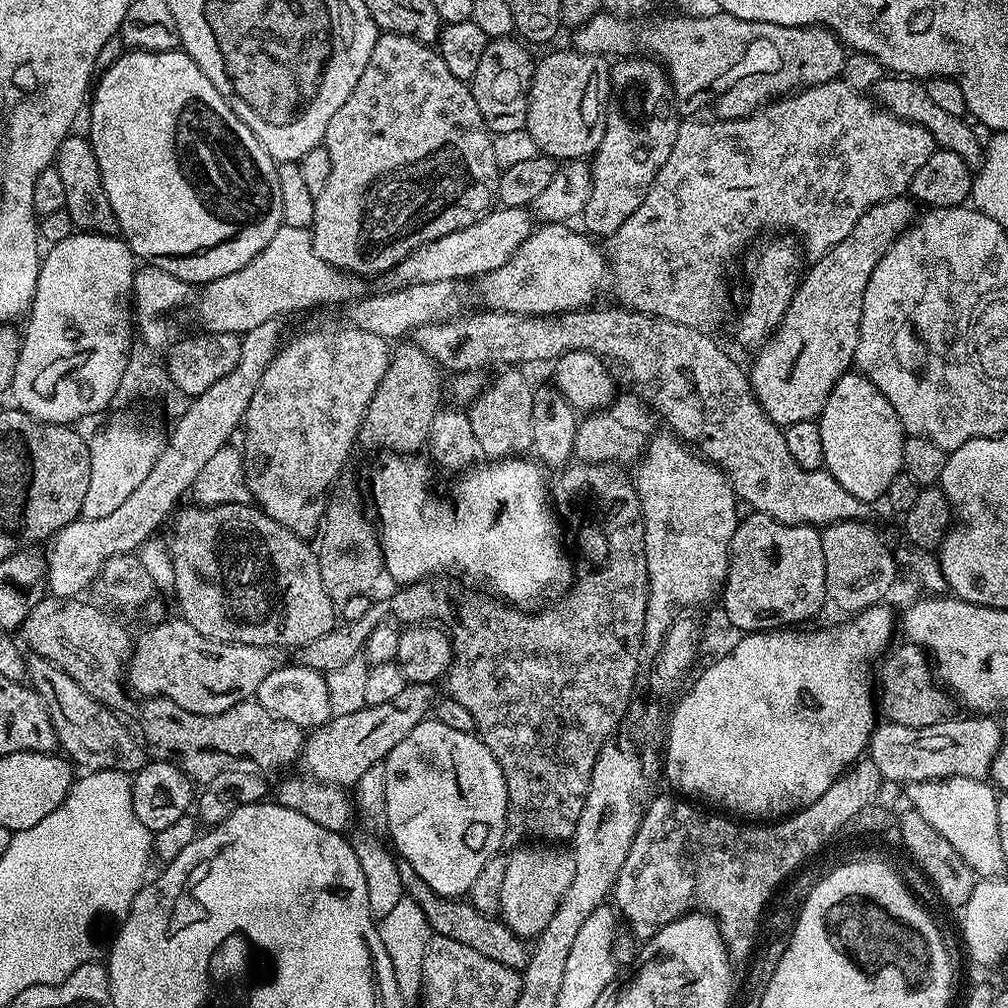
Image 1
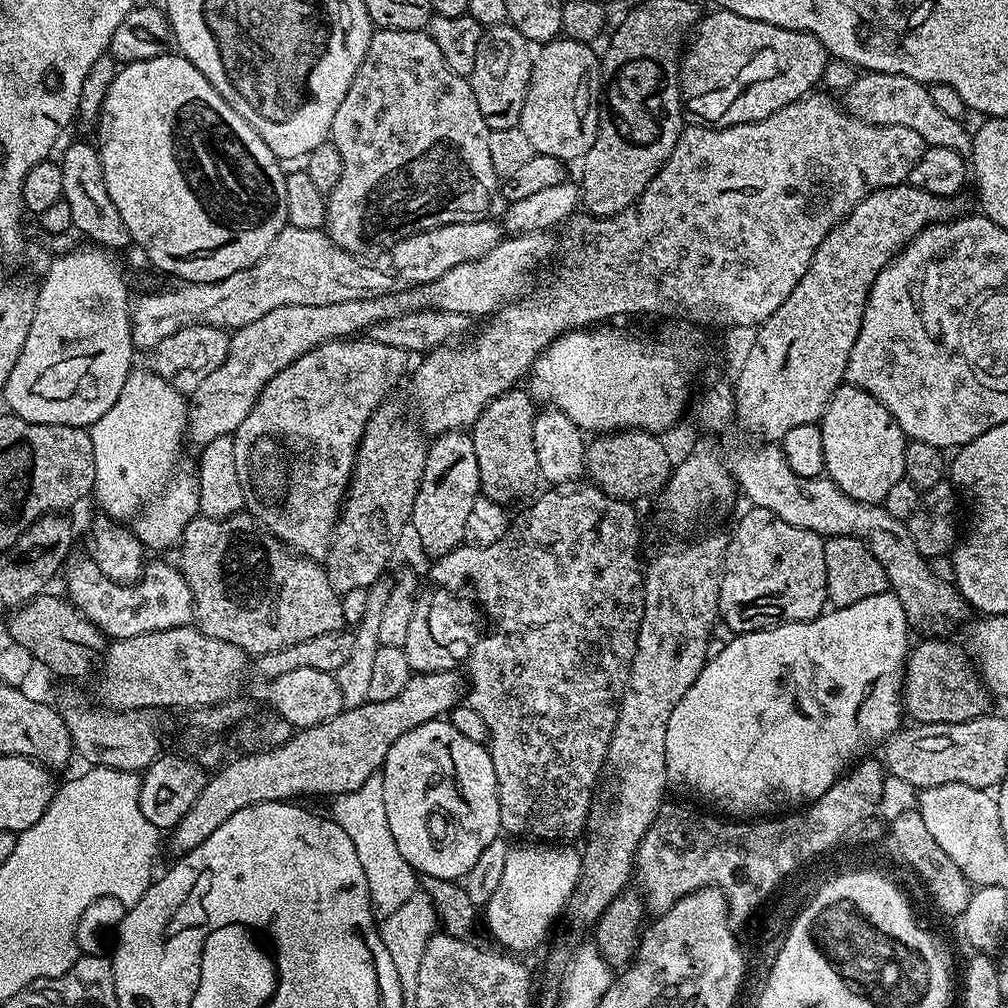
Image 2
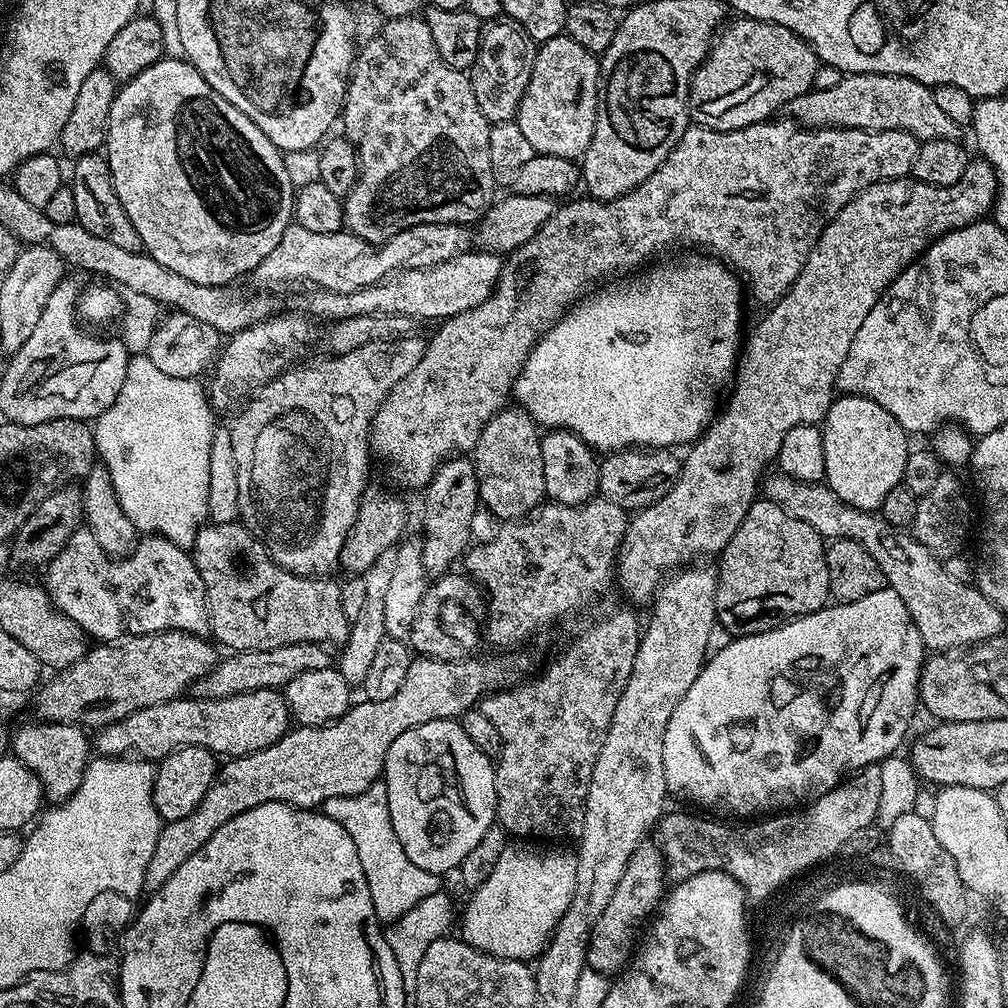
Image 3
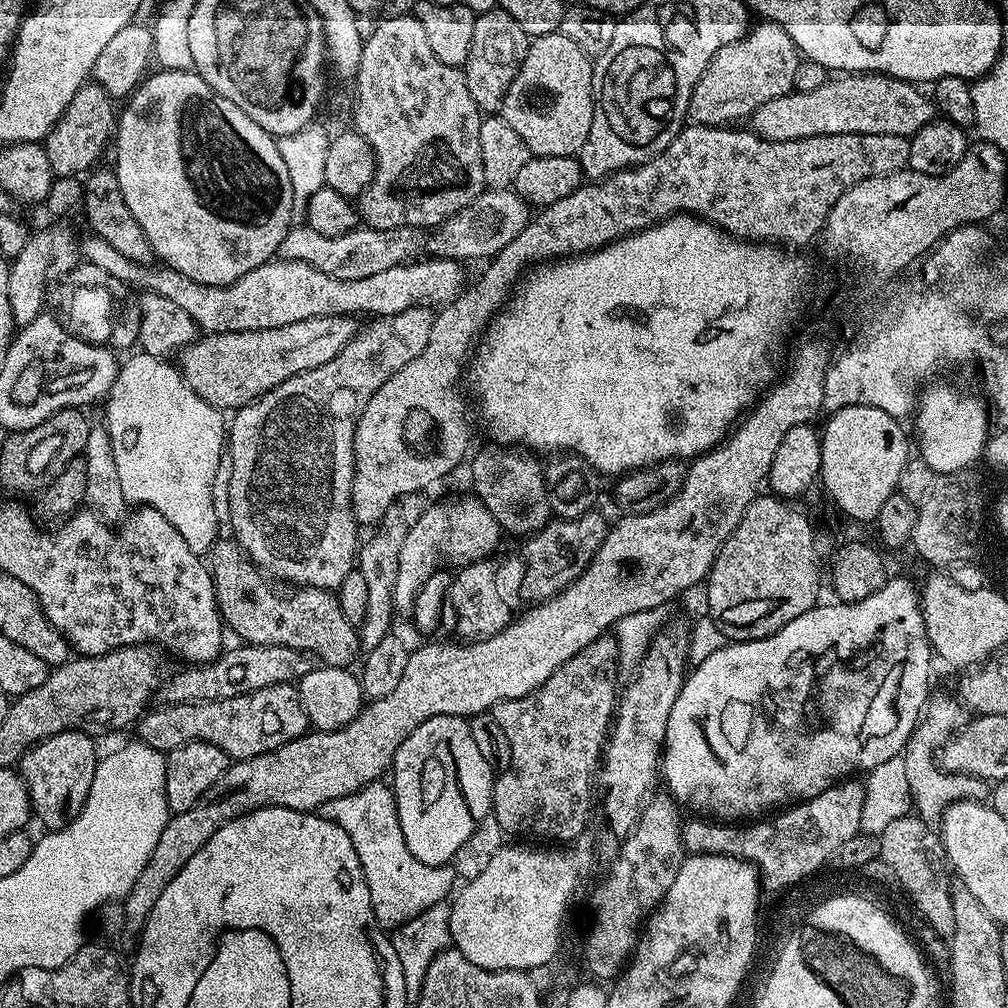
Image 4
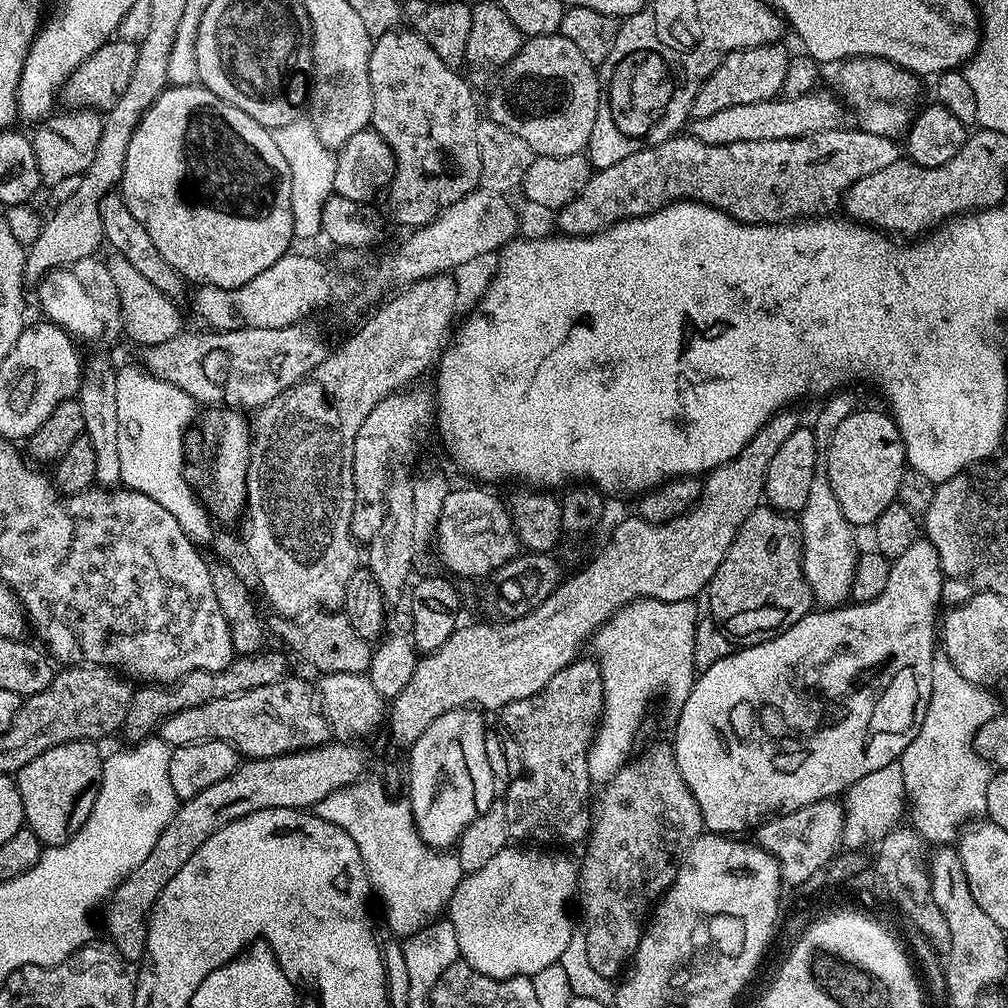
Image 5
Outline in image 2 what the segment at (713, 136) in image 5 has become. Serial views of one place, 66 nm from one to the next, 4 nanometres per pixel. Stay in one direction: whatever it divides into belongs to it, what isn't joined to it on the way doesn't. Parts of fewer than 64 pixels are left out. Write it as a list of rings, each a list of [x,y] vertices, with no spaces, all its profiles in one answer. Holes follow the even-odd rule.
[[[864,72],[857,77],[854,86],[846,93],[846,107],[851,116],[857,116],[862,122],[878,126],[910,126],[910,130],[922,134],[929,148],[946,146],[946,150],[971,153],[972,136],[963,127],[961,121],[950,118],[930,98],[930,87],[902,74],[885,72]]]

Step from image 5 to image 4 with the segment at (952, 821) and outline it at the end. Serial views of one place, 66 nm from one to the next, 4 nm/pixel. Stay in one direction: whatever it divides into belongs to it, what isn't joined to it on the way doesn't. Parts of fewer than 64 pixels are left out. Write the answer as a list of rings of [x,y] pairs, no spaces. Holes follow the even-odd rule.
[[[933,695],[931,697],[915,733],[908,739],[908,745],[902,753],[906,762],[906,775],[910,782],[910,794],[915,815],[930,825],[935,825],[943,820],[944,811],[951,804],[956,804],[959,800],[983,801],[986,796],[985,781],[979,780],[977,776],[963,776],[957,772],[945,772],[936,761],[944,743],[966,720],[966,712],[959,699],[949,696]]]

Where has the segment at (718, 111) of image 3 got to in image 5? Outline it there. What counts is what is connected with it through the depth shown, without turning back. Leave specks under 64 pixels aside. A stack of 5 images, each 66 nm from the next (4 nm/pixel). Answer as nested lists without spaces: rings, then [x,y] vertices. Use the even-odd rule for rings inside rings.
[[[777,42],[757,48],[743,48],[724,57],[698,90],[692,103],[691,115],[706,118],[709,114],[718,114],[718,110],[726,110],[726,106],[779,97],[786,80],[786,66],[790,55],[789,49],[784,49],[782,45],[783,43]]]

